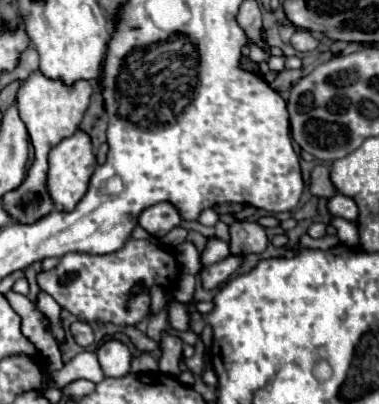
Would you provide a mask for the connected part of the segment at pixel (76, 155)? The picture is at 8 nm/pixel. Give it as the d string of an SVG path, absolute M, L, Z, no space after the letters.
M77 130L73 136L61 140L51 152L49 152L49 172L47 172L47 192L51 194L51 200L61 206L63 210L71 212L77 202L83 198L89 186L89 178L95 170L95 156L91 150L89 136L81 130Z

